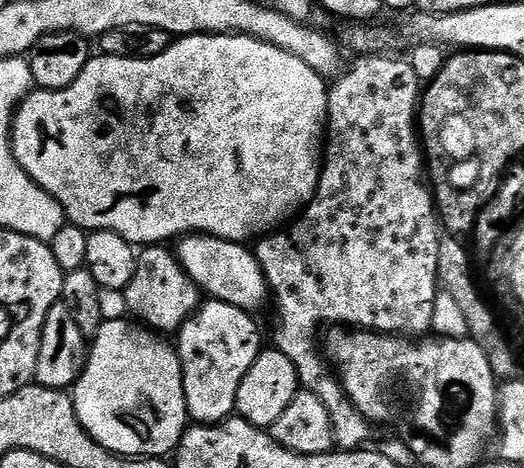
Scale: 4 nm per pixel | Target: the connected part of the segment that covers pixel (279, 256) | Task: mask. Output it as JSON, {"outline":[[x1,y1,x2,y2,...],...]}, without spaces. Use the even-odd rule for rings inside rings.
{"outline":[[390,52,356,56,355,62,352,65,350,62,330,82,325,152,321,157,319,187,315,196,301,215,286,227,262,238,253,249,259,266,263,268,273,305,275,301,279,308,275,313,274,348,293,359,300,386,325,403,325,411,329,411,335,432,335,445,343,451,364,448,370,442,367,440,371,437,373,425,357,411,355,404,347,398,342,381,329,368,321,352,319,328,322,325,350,327,355,331,419,339,432,332,435,296,441,293,441,222,432,190,425,180,425,154,417,132,421,82,406,56,391,56]]}

